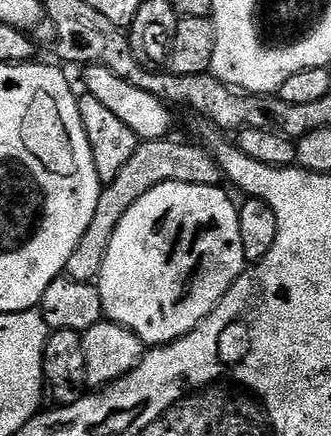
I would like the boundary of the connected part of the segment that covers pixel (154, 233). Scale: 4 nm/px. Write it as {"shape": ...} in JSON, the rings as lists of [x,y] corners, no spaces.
{"shape":[[[166,182],[145,192],[145,196],[141,196],[141,200],[137,200],[133,204],[133,208],[129,208],[129,212],[125,212],[125,216],[121,216],[121,224],[117,224],[117,228],[113,232],[113,240],[109,240],[109,252],[105,256],[105,264],[101,264],[101,272],[97,279],[103,313],[106,321],[116,322],[133,331],[143,342],[144,347],[165,346],[168,342],[175,342],[179,338],[185,337],[189,332],[193,332],[193,328],[197,328],[197,324],[206,322],[209,315],[215,310],[215,306],[226,296],[231,285],[241,277],[248,266],[245,247],[241,245],[239,206],[236,203],[231,203],[230,196],[223,191],[223,188]]]}

